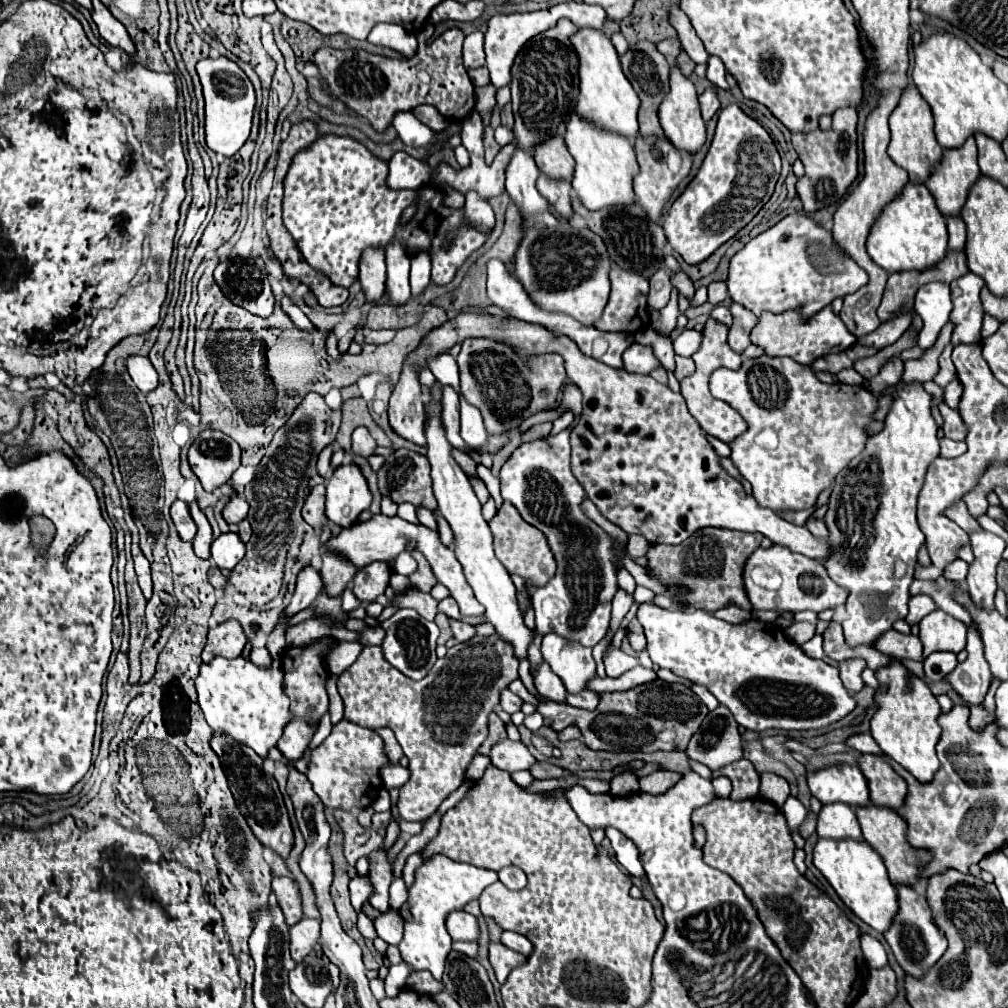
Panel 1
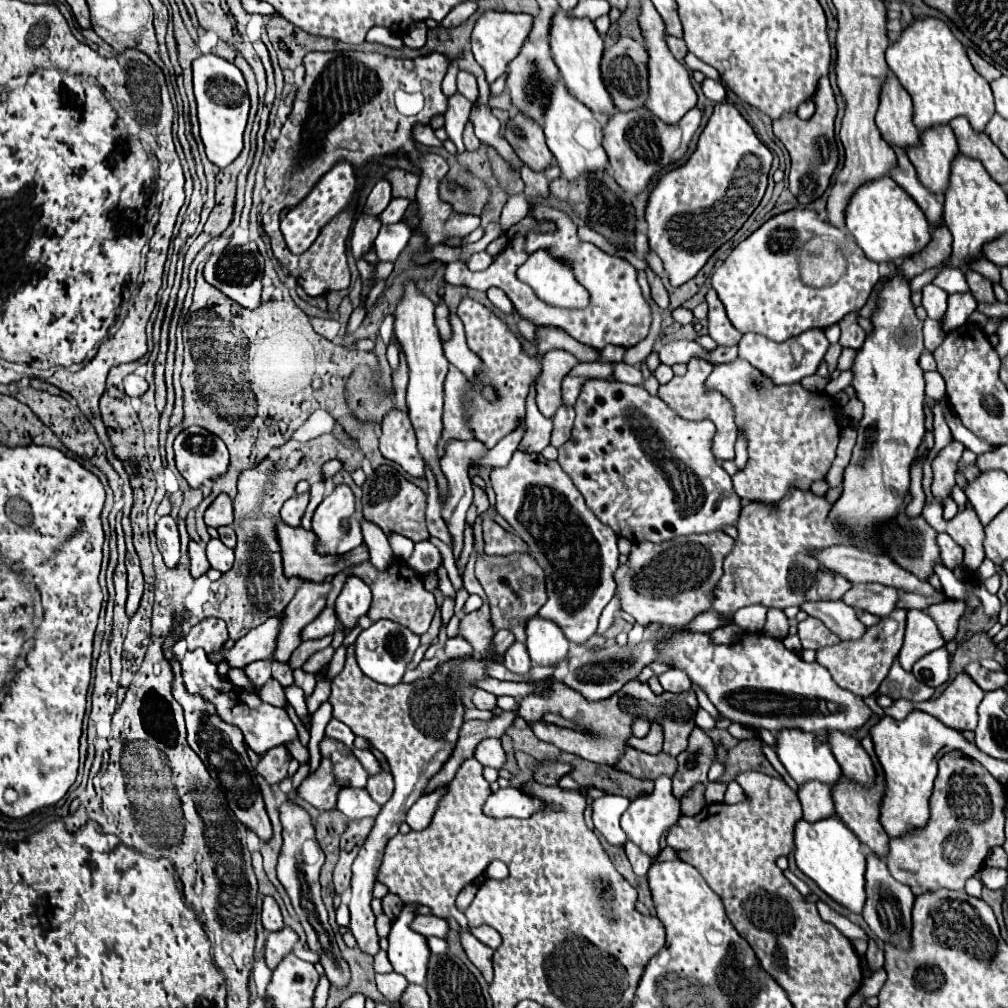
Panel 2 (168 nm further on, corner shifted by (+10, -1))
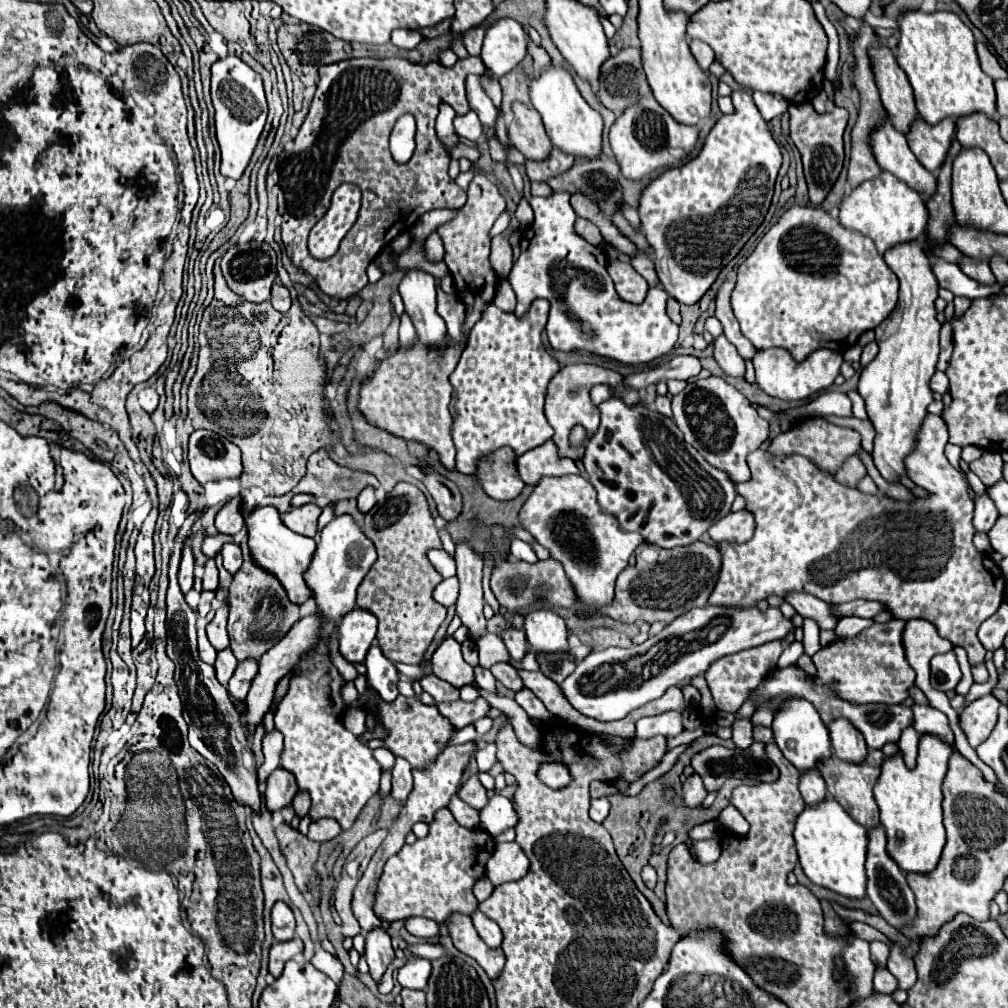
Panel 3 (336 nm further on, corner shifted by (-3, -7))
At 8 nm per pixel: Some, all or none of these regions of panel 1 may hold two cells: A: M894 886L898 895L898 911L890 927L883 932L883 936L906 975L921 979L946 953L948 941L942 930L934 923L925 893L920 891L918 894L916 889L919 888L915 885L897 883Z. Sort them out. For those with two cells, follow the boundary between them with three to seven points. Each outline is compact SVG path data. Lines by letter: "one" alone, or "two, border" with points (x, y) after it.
A: one

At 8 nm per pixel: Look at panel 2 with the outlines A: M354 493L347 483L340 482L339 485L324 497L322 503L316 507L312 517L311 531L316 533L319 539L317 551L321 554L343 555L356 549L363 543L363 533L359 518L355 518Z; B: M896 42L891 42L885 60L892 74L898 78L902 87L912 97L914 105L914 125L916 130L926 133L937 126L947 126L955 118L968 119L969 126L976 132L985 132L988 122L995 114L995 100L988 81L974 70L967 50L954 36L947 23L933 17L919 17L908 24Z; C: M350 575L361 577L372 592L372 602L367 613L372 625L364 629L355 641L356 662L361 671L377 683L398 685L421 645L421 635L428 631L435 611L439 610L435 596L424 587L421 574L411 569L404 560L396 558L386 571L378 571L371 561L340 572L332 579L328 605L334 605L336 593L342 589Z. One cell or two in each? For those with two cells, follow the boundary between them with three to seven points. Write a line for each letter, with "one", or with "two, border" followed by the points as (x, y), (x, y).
A: one
B: one
C: two, border (372, 623), (379, 618), (390, 618), (414, 630), (420, 636)

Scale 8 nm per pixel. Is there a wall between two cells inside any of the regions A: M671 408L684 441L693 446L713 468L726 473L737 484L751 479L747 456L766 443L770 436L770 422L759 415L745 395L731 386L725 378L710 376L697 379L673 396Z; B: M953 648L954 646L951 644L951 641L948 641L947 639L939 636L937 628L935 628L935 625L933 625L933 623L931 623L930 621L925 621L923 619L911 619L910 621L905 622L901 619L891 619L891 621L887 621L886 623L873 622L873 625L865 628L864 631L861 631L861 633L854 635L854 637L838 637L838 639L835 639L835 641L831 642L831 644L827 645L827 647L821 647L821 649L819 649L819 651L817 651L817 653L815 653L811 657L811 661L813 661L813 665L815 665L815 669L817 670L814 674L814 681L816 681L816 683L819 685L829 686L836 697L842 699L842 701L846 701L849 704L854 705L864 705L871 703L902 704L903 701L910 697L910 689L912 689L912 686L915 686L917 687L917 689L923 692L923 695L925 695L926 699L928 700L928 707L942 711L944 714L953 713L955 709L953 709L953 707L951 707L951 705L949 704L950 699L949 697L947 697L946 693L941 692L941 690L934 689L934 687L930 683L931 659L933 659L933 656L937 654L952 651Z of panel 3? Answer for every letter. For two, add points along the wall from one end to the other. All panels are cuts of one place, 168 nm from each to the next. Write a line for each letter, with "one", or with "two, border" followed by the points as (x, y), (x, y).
A: one
B: two, border (905, 622), (901, 633), (901, 644), (904, 651), (904, 659), (915, 674), (914, 685)

